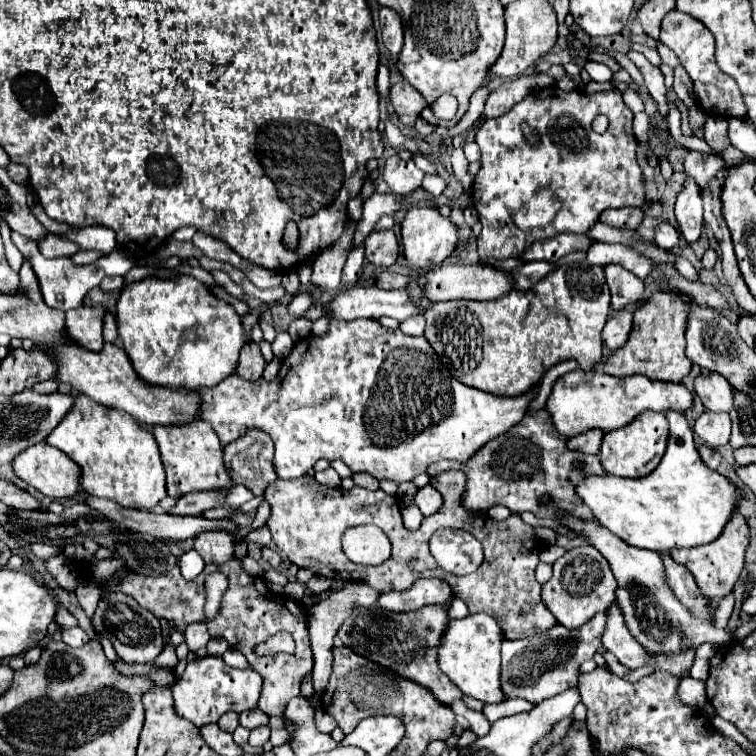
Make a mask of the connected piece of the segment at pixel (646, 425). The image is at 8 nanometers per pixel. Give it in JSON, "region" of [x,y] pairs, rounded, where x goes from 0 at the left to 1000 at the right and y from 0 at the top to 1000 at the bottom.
{"region":[[[854,542],[854,545],[844,548],[844,553],[839,553],[839,558],[828,561],[825,566],[817,566],[812,571],[802,571],[796,579],[796,590],[794,590],[791,603],[794,603],[794,611],[804,627],[823,630],[823,632],[854,630],[876,608],[881,590],[884,590],[884,577],[886,577],[886,566],[884,566],[881,550],[862,545],[862,542]]]}

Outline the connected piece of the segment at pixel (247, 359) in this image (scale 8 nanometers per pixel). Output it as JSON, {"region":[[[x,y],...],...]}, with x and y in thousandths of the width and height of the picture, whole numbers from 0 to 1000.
{"region":[[[325,452],[325,458],[317,463],[317,476],[312,484],[312,495],[323,503],[341,503],[349,492],[349,474],[339,452]]]}

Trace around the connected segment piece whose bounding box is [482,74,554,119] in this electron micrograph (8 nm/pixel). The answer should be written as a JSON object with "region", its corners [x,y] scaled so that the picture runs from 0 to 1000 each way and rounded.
{"region":[[[690,98],[690,101],[680,103],[680,106],[672,106],[672,108],[661,111],[656,119],[648,122],[638,156],[659,156],[659,153],[669,151],[669,148],[672,148],[680,138],[685,138],[696,124],[701,124],[701,122],[709,119],[709,116],[728,114],[730,108],[733,108],[733,106],[730,106],[725,98],[712,98],[712,101]]]}

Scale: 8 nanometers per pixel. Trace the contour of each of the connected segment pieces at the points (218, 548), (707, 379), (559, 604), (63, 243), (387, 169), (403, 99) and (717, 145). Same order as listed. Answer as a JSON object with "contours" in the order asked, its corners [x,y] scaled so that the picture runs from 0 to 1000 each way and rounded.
{"contours":[[[[278,701],[275,706],[265,706],[257,717],[257,725],[265,730],[265,735],[270,738],[272,746],[296,746],[310,735],[310,714],[315,709],[315,701],[310,701],[310,706],[299,706],[299,701]]],[[[952,495],[923,497],[918,503],[918,516],[939,545],[966,545],[971,540],[968,511]]],[[[765,722],[751,728],[733,743],[733,762],[717,775],[717,796],[735,815],[738,825],[749,831],[765,831],[775,825],[786,812],[804,807],[815,791],[815,765],[802,738],[786,722]]],[[[63,307],[61,315],[56,315],[56,320],[53,320],[53,333],[56,333],[61,341],[95,339],[95,336],[101,336],[101,333],[106,333],[106,331],[108,331],[108,328],[106,328],[101,320],[85,315],[85,312],[69,310],[69,307]]],[[[526,204],[516,206],[505,222],[508,241],[521,257],[542,257],[558,246],[561,228],[548,220],[545,212],[532,212]]],[[[524,108],[516,116],[516,132],[534,169],[545,169],[556,148],[563,143],[563,132],[540,108]]],[[[937,156],[934,169],[931,169],[931,185],[950,201],[963,196],[966,185],[963,185],[963,161],[960,161],[960,156]]]]}

